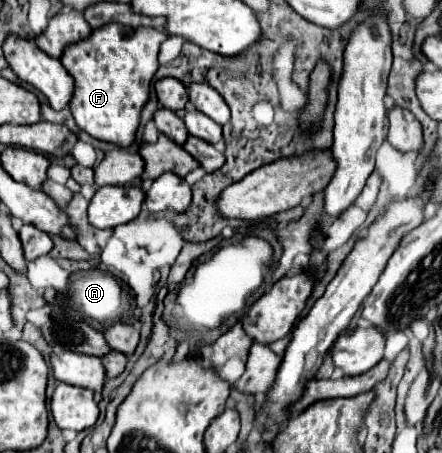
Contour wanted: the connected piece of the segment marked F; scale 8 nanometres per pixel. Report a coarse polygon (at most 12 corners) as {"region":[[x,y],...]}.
{"region":[[108,23],[66,45],[70,111],[128,147],[158,69],[160,29]]}

